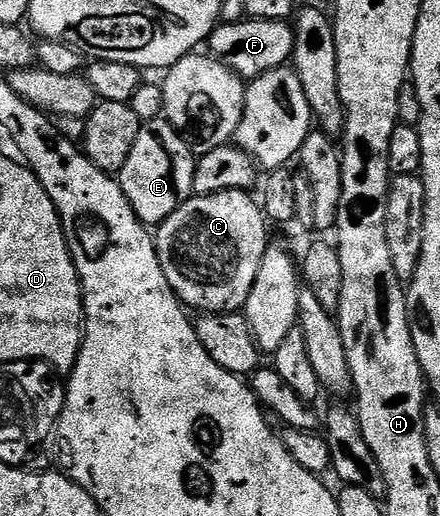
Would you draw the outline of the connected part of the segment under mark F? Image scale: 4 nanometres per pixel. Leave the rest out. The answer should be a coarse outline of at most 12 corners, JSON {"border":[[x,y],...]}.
{"border":[[257,17],[216,25],[209,53],[254,79],[291,60],[295,30]]}

